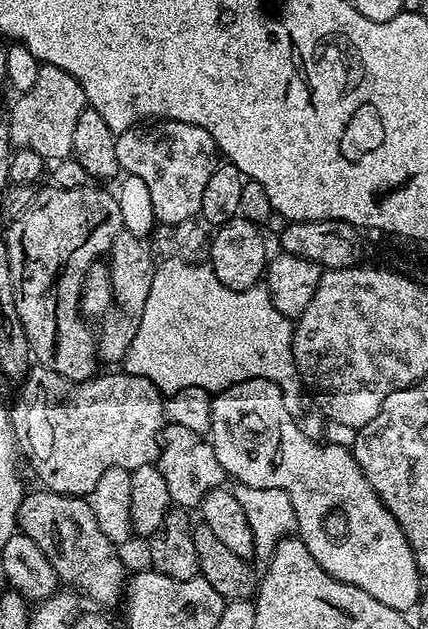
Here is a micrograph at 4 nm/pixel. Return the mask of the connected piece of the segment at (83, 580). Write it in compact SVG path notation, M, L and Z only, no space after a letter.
M26 492L22 496L17 512L18 530L35 541L35 546L50 561L58 578L64 584L66 581L69 584L66 586L76 590L86 602L94 601L97 607L120 606L127 585L125 565L117 554L118 546L103 535L92 504L81 495L72 497L66 493L40 492Z

